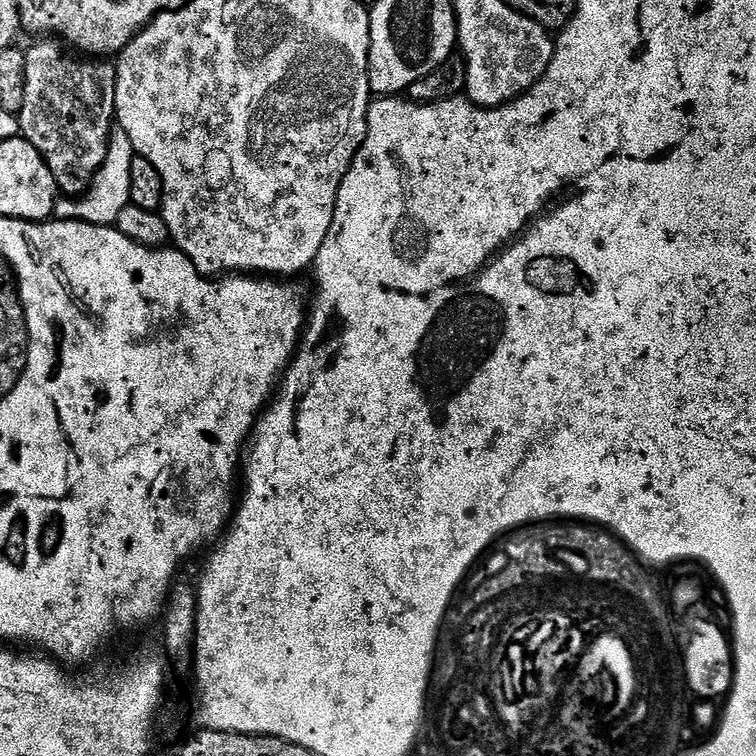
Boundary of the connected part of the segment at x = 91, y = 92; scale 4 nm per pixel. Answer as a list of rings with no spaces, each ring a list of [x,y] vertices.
[[[40,38],[37,40],[40,41],[32,49],[29,47],[24,53],[24,57],[26,58],[26,102],[22,102],[22,110],[18,114],[18,120],[20,120],[18,132],[19,135],[30,142],[30,146],[34,146],[34,150],[38,150],[38,154],[42,154],[46,166],[50,166],[50,174],[54,174],[54,182],[57,189],[65,197],[75,198],[84,195],[92,187],[92,179],[98,174],[102,162],[106,162],[108,143],[112,140],[116,118],[116,64],[108,58],[85,58],[83,55],[69,50],[56,38]]]

